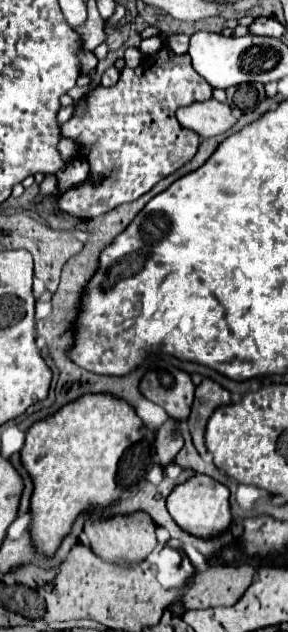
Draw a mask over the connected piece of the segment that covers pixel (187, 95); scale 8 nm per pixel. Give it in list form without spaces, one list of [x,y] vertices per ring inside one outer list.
[[[163,46],[153,58],[147,56],[139,68],[123,68],[115,86],[97,86],[89,94],[89,106],[83,118],[71,118],[61,126],[61,136],[89,146],[91,174],[107,176],[103,184],[83,184],[67,190],[57,208],[75,218],[97,218],[125,202],[133,202],[149,192],[159,180],[185,166],[201,144],[197,132],[181,126],[175,118],[177,108],[211,98],[213,88],[193,70],[189,54],[175,54]]]

